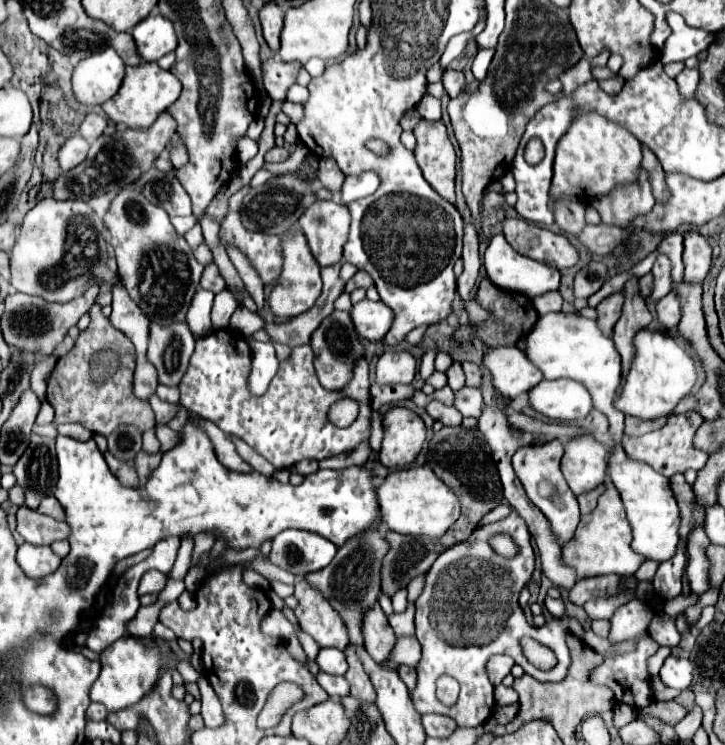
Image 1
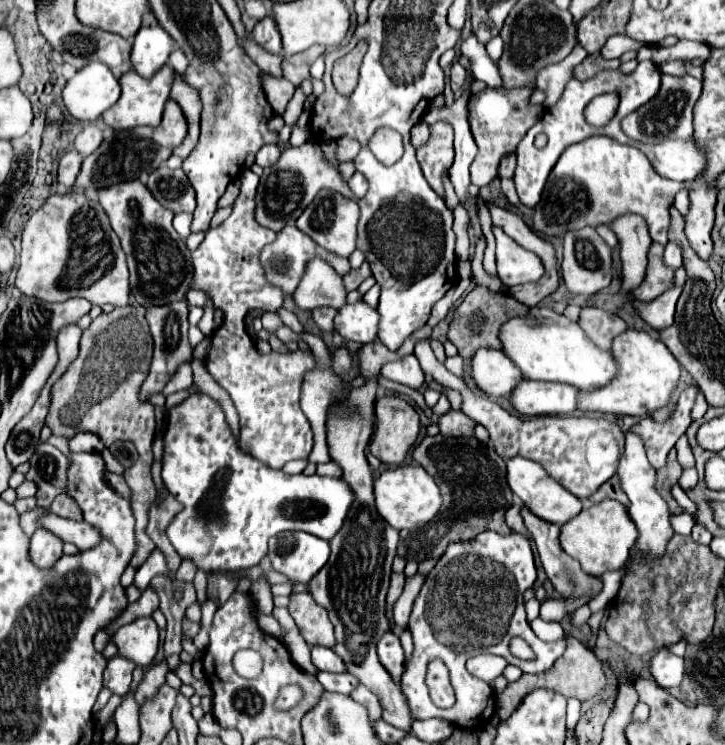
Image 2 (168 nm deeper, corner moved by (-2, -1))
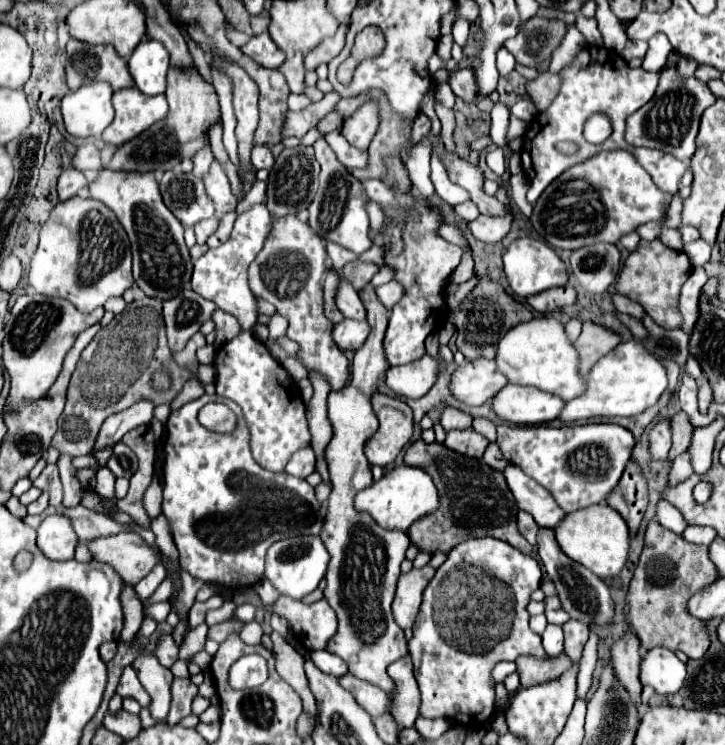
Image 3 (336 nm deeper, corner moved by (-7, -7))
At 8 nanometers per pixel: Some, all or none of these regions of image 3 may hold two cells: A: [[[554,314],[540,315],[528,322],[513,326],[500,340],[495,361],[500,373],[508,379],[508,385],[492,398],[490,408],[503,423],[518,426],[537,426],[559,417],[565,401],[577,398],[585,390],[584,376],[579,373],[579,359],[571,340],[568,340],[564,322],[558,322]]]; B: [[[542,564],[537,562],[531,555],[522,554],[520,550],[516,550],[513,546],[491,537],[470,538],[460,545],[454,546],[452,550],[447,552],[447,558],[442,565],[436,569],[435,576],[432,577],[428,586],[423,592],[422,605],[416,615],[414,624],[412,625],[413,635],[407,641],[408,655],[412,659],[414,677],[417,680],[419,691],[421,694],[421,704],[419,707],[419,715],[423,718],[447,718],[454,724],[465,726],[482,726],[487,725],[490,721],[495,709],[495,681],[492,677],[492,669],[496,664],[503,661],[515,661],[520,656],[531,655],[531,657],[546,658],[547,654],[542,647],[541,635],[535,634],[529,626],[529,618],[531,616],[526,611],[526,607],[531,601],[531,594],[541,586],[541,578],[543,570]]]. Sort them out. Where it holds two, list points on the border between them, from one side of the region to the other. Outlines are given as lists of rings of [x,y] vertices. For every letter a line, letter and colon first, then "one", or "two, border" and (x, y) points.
A: two, border (508, 383), (532, 385), (549, 393), (554, 393), (565, 400)
B: one

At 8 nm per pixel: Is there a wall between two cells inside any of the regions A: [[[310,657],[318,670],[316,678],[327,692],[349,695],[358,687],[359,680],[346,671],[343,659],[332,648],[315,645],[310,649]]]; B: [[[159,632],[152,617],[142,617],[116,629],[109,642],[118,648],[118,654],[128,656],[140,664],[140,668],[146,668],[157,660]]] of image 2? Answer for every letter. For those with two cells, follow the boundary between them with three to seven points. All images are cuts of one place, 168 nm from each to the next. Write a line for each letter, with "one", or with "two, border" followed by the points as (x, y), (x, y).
A: two, border (318, 671), (332, 672), (346, 671)
B: one

